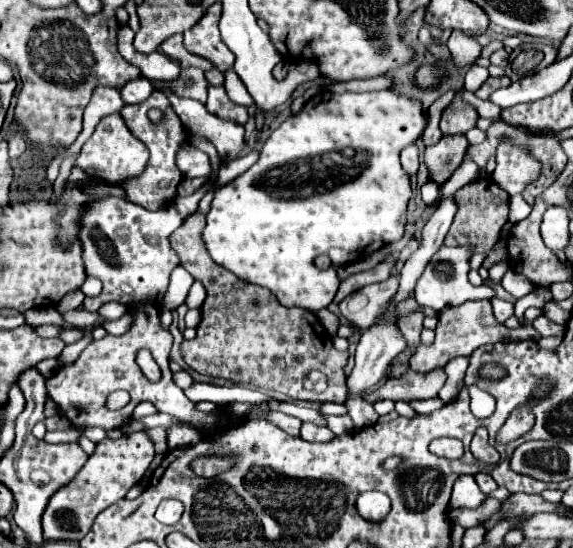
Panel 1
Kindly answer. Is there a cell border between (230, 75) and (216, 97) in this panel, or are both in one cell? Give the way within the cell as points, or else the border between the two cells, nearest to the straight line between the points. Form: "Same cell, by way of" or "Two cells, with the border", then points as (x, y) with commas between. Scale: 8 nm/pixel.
Two cells, with the border (223, 84), (225, 86), (229, 99), (231, 99), (231, 101), (234, 101), (237, 105), (242, 105), (243, 107), (246, 107), (248, 110)

